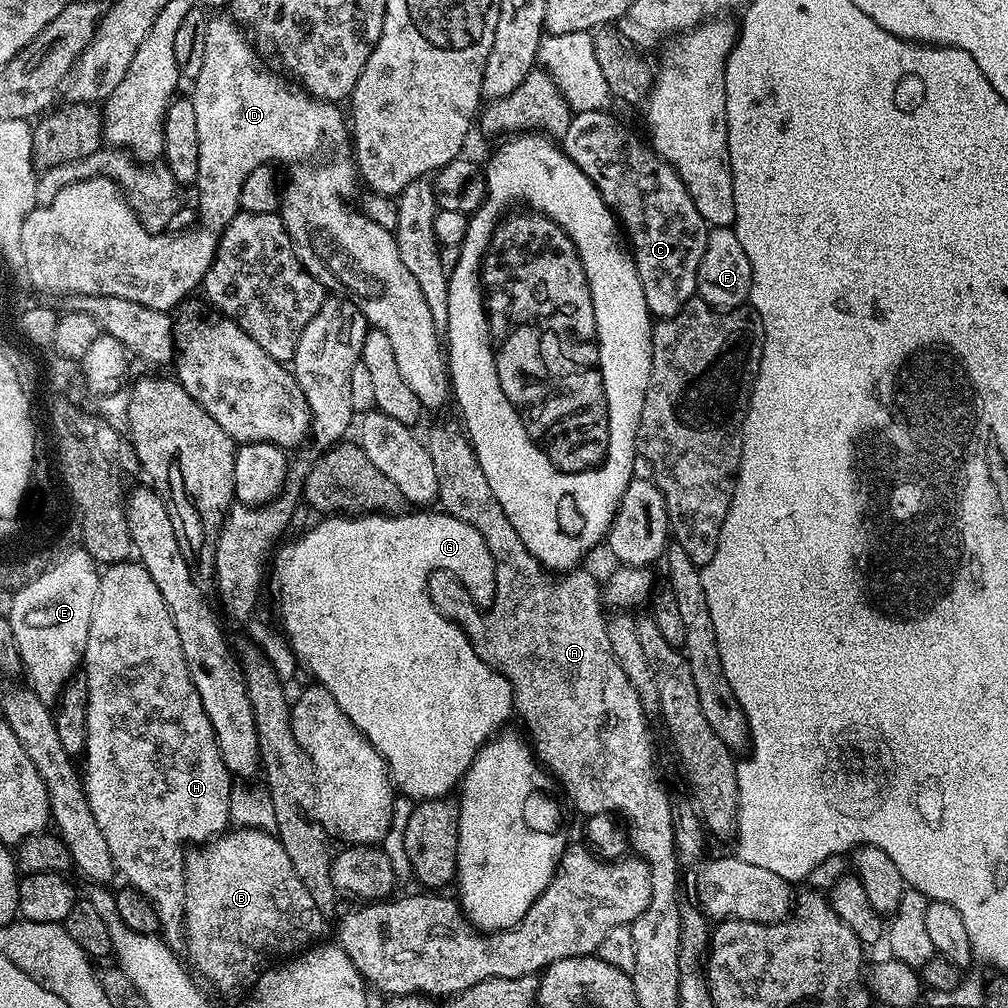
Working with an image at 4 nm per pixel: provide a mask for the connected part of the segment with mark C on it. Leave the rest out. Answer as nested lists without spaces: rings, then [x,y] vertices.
[[[603,111],[575,113],[562,137],[562,151],[594,182],[598,194],[602,194],[606,206],[616,217],[630,245],[648,311],[653,317],[668,320],[697,295],[696,279],[710,228],[702,214],[698,214],[692,195],[678,173],[626,125],[604,115],[608,114]]]

